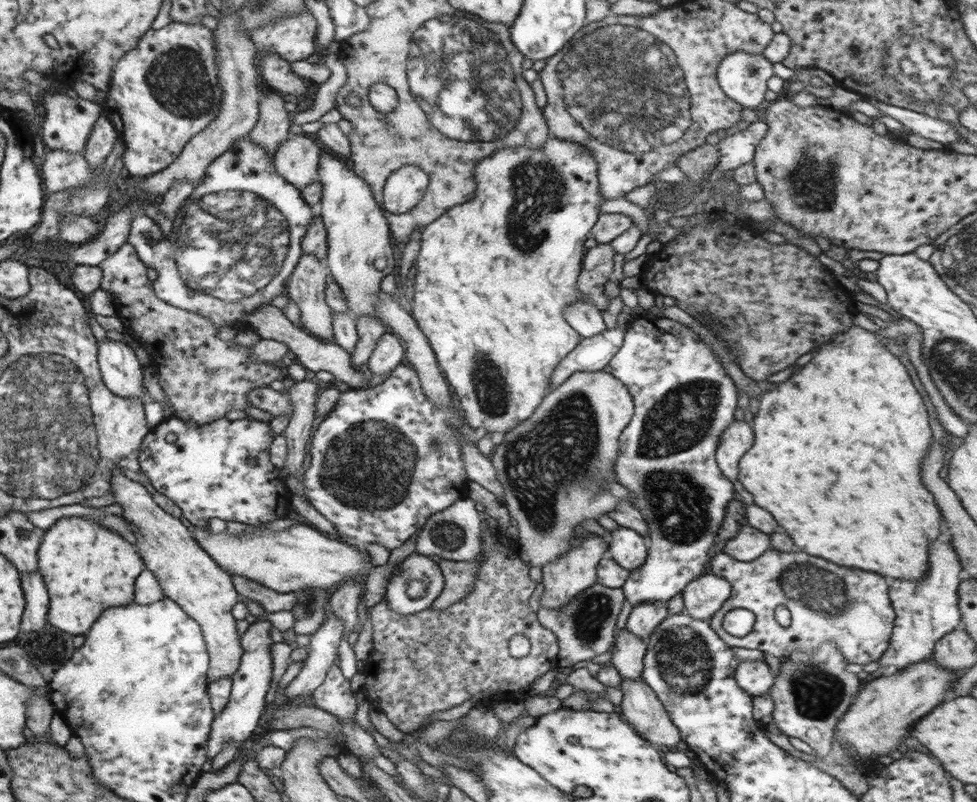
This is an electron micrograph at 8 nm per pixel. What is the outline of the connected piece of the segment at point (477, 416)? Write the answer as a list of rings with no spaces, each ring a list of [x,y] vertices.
[[[554,136],[548,137],[539,149],[531,149],[524,145],[504,147],[492,156],[482,159],[477,171],[474,172],[474,177],[477,180],[474,198],[449,208],[434,222],[423,227],[420,251],[414,263],[414,295],[412,305],[408,308],[435,352],[441,372],[451,387],[456,406],[466,412],[467,424],[474,430],[483,428],[489,435],[494,432],[505,435],[520,422],[528,420],[534,410],[540,407],[542,398],[550,390],[550,378],[554,370],[581,340],[579,334],[566,322],[565,308],[580,296],[577,280],[583,267],[583,254],[586,250],[584,241],[590,236],[591,228],[601,215],[600,206],[605,200],[599,189],[598,164],[591,152],[581,144]]]

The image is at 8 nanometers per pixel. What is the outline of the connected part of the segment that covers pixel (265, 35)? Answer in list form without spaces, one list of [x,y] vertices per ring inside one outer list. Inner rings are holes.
[[[300,13],[268,22],[252,32],[252,41],[257,46],[256,66],[268,51],[288,62],[306,60],[316,50],[314,41],[317,32],[317,21],[312,13]]]

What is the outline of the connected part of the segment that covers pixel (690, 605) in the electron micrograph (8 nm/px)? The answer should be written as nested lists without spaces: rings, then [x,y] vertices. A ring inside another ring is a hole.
[[[704,573],[689,582],[681,592],[684,612],[693,619],[708,620],[714,616],[728,597],[732,595],[731,584],[714,573]]]

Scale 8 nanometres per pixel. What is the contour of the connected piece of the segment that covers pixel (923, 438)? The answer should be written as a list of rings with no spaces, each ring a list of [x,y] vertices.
[[[853,325],[843,333],[832,336],[831,340],[817,348],[816,356],[803,366],[800,372],[790,376],[786,382],[776,384],[768,392],[764,392],[758,400],[758,412],[754,416],[754,446],[740,458],[738,462],[738,480],[744,488],[754,496],[754,504],[768,510],[780,526],[790,534],[794,544],[802,548],[810,556],[820,556],[834,564],[862,568],[870,572],[878,572],[882,576],[892,576],[894,579],[919,581],[929,572],[928,544],[944,534],[940,530],[940,510],[934,504],[934,496],[922,486],[920,466],[924,456],[928,454],[930,444],[934,442],[930,429],[928,410],[920,392],[906,370],[906,366],[885,347],[885,342],[860,326]]]

